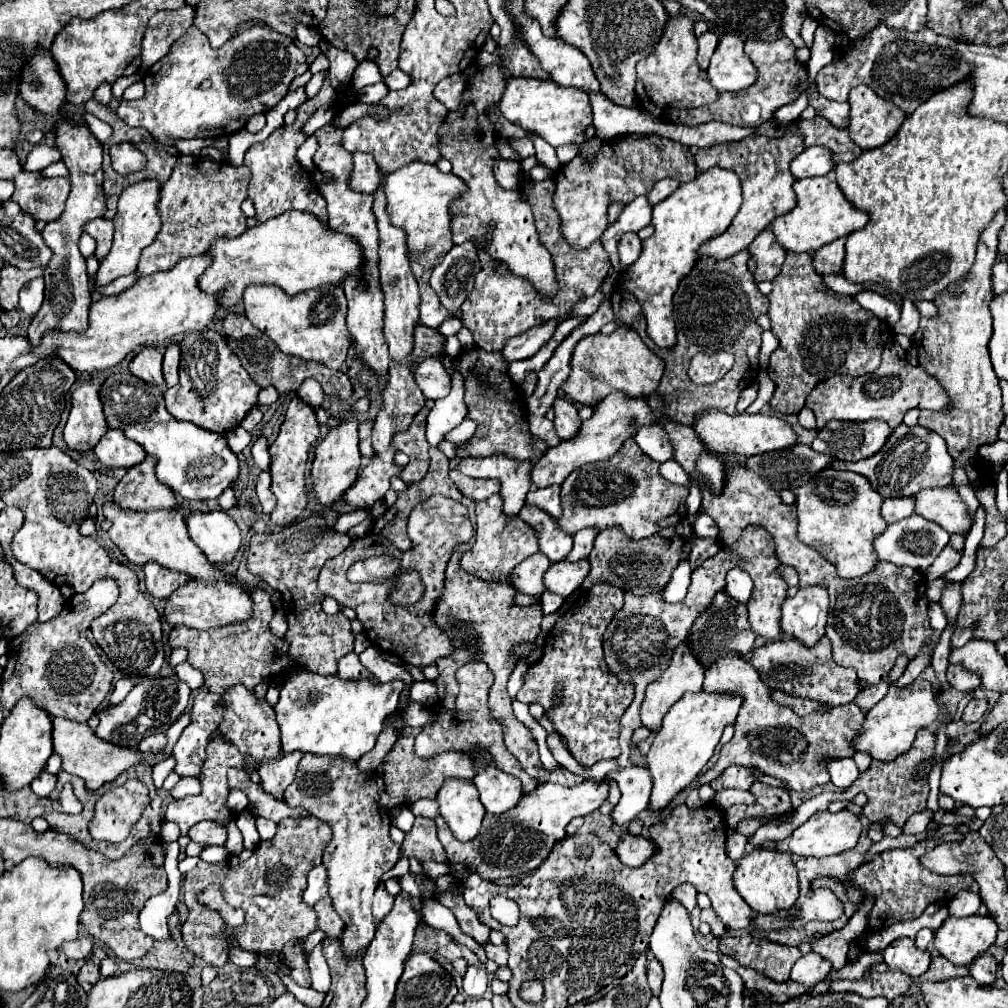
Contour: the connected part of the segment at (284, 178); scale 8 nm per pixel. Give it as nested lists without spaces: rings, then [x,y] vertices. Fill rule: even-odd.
[[[324,77],[324,85],[320,89],[320,93],[312,99],[308,99],[304,105],[298,107],[298,117],[294,121],[294,125],[284,125],[278,127],[264,143],[256,143],[252,145],[246,155],[244,155],[244,165],[250,169],[252,179],[250,179],[250,189],[252,195],[248,195],[254,201],[256,207],[256,219],[260,223],[282,215],[288,209],[298,209],[298,211],[310,211],[316,217],[320,217],[322,221],[328,221],[326,217],[326,201],[320,197],[320,193],[316,191],[316,187],[310,181],[310,175],[298,165],[296,161],[296,149],[306,141],[304,135],[300,135],[300,127],[308,121],[308,117],[320,107],[326,105],[330,101],[336,99],[336,91],[330,85],[330,79]]]

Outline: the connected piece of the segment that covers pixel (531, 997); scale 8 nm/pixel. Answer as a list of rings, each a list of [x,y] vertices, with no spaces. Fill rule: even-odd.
[[[532,980],[524,982],[520,990],[520,996],[524,1001],[535,1002],[544,997],[544,987],[540,981]],[[541,987],[541,992],[540,992]]]

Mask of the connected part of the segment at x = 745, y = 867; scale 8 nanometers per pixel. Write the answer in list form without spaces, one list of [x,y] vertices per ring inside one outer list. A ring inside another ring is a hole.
[[[754,849],[738,863],[734,871],[734,887],[756,913],[788,911],[798,899],[798,875],[790,853],[778,849]]]

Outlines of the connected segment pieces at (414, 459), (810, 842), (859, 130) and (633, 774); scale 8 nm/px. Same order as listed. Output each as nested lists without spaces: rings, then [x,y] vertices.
[[[420,409],[416,413],[416,417],[412,419],[412,425],[406,429],[406,431],[400,431],[392,437],[392,447],[396,451],[404,451],[408,457],[410,457],[410,463],[400,471],[400,477],[406,481],[406,483],[412,483],[412,481],[420,481],[426,471],[428,471],[428,463],[430,463],[430,457],[428,457],[428,441],[424,437],[424,421],[426,421],[426,415],[428,415],[428,409]]]
[[[848,809],[838,811],[838,813],[820,811],[816,815],[812,815],[804,825],[800,825],[790,835],[790,853],[798,855],[798,857],[818,857],[818,859],[838,855],[842,851],[854,849],[860,835],[862,835],[862,823],[860,823],[858,815],[854,815],[852,811],[848,811]]]
[[[858,85],[850,91],[850,137],[862,149],[874,149],[888,143],[906,115],[902,109],[896,109],[892,101],[878,97],[870,87]]]
[[[626,767],[622,771],[610,772],[606,774],[607,779],[616,779],[622,797],[618,805],[614,805],[610,819],[614,825],[622,827],[630,823],[642,809],[648,805],[652,781],[648,775],[648,769],[642,767]]]

